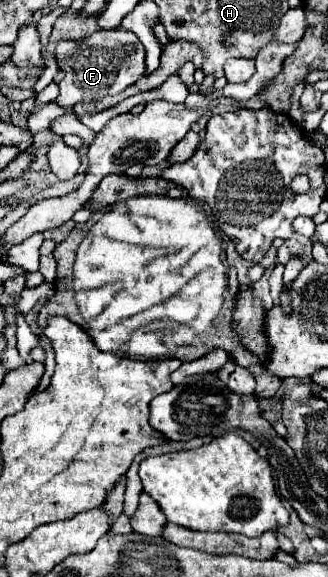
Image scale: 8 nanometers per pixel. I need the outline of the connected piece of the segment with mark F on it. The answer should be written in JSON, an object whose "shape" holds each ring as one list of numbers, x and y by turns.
{"shape":[[99,30,81,40,61,40,55,46,55,60,59,70,65,72,59,82,61,94,55,100,59,106,75,106,79,100,91,102,119,94,145,74,145,48,129,30]]}

